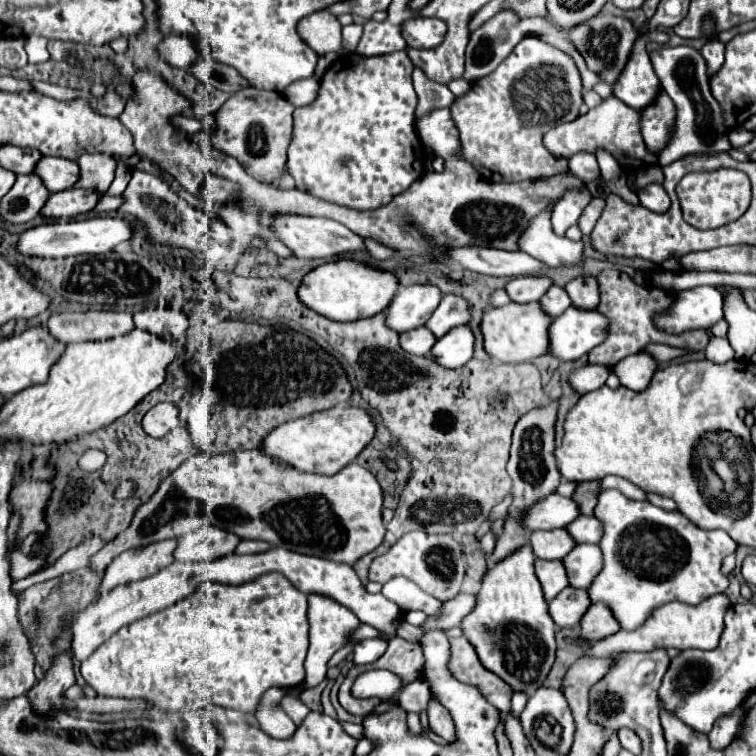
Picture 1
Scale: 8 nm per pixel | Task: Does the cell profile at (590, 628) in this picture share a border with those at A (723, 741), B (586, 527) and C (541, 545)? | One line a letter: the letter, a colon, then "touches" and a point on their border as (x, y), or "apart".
A: apart
B: apart
C: apart

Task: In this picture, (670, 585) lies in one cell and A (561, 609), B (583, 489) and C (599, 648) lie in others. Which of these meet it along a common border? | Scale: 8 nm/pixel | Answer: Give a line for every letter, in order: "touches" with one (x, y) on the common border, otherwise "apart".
A: touches (589, 596)
B: touches (596, 503)
C: touches (668, 602)

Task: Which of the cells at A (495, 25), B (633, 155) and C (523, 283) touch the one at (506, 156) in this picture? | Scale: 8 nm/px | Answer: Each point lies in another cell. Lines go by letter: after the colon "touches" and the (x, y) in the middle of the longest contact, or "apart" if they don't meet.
A: touches (513, 49)
B: touches (552, 128)
C: apart

